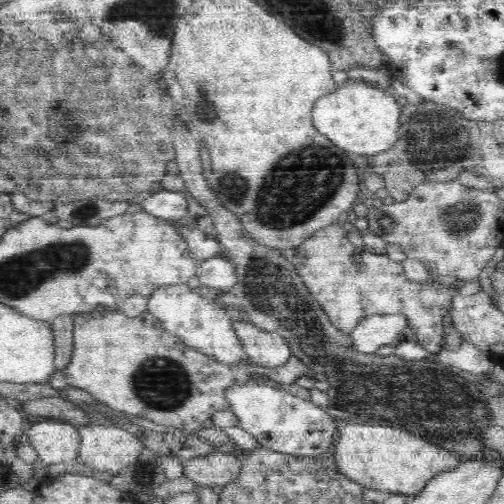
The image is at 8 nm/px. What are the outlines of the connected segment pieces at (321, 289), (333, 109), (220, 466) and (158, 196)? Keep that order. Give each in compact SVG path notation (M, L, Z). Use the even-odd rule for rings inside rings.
M337 223L321 228L295 250L293 266L304 285L320 306L332 325L343 333L351 333L356 323L373 314L404 314L408 330L417 332L420 346L437 353L444 348L442 320L449 312L458 284L445 288L434 282L408 280L401 262L390 260L387 254L363 250L359 261L353 259L354 245L343 227Z
M349 79L342 88L330 92L314 106L314 128L340 150L351 156L382 158L398 140L400 130L400 102L391 89L378 88L363 80Z
M219 451L204 457L184 459L183 475L201 487L224 487L241 474L242 458Z
M160 189L142 200L142 210L169 222L179 222L187 217L188 201L185 194L168 189Z

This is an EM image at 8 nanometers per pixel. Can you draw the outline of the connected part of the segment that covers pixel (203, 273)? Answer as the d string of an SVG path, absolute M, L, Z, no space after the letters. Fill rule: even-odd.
M226 256L200 262L197 265L195 276L200 279L202 285L216 292L228 291L237 282L236 266Z

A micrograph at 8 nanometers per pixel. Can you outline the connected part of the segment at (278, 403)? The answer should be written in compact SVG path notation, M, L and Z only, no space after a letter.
M248 381L227 388L225 392L229 409L239 418L239 427L256 438L258 448L267 448L291 456L319 456L330 451L334 434L341 423L312 400L301 399L278 387L257 381Z

